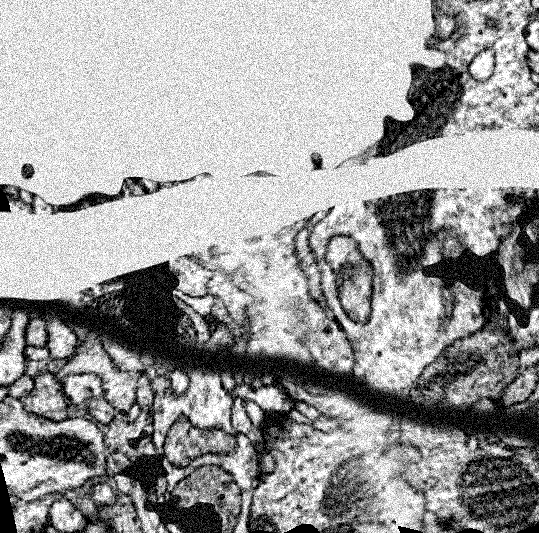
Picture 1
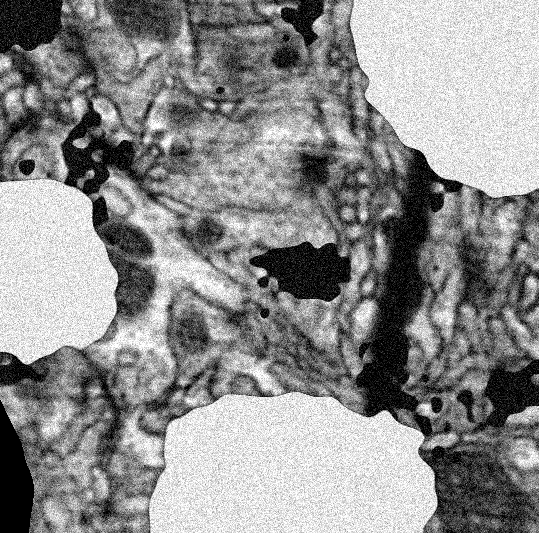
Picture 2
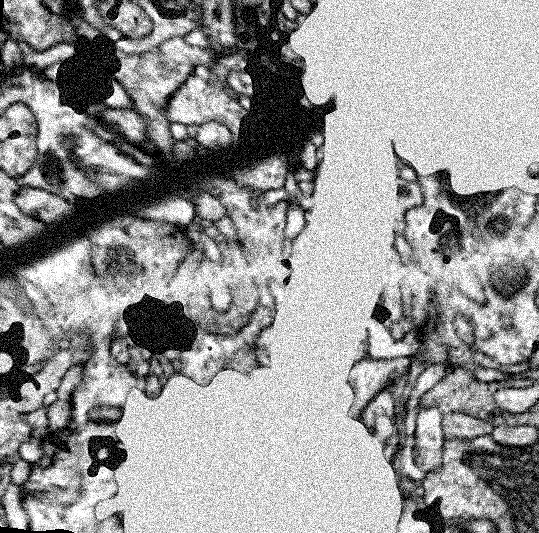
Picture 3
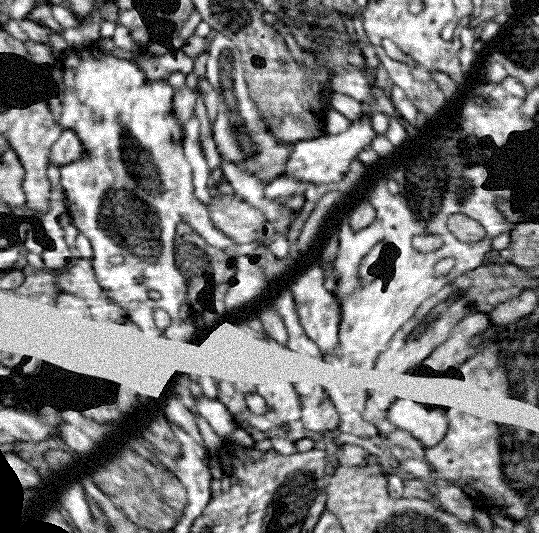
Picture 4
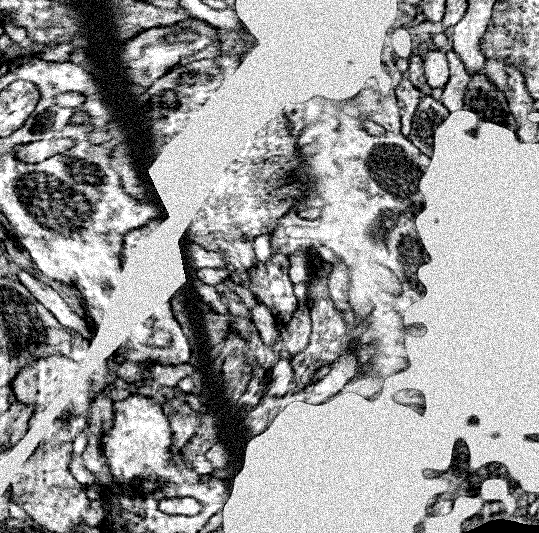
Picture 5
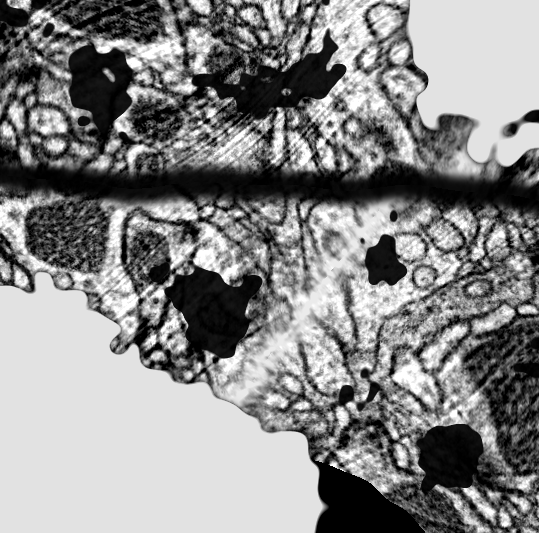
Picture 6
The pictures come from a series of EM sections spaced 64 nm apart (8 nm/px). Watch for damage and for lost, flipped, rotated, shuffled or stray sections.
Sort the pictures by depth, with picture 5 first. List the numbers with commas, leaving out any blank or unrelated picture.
5, 3, 2, 6, 4, 1

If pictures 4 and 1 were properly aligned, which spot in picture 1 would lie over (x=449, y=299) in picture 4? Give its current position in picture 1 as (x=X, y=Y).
(x=452, y=372)

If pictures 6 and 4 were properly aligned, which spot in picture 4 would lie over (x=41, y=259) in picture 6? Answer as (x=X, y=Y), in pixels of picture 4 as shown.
(x=105, y=236)

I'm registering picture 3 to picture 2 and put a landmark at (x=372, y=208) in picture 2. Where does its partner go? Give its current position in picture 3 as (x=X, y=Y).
(x=317, y=161)

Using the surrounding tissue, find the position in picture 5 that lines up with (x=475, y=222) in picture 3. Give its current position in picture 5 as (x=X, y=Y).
(x=402, y=209)

